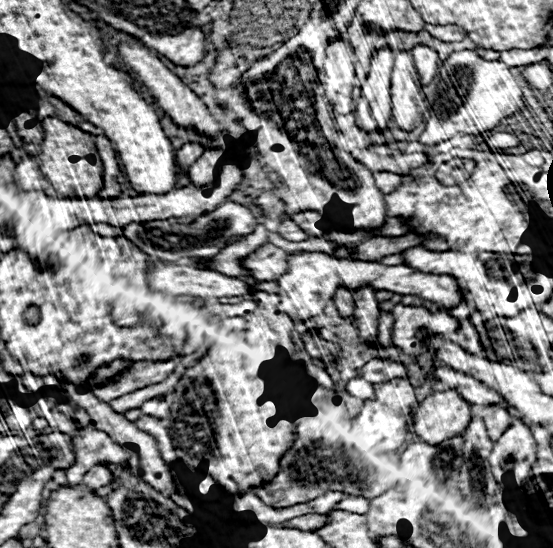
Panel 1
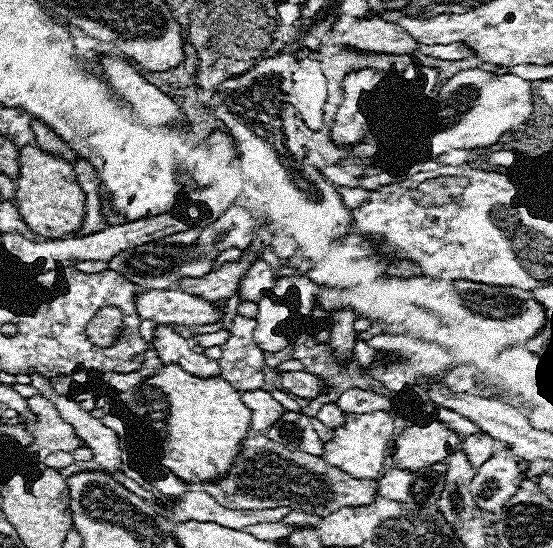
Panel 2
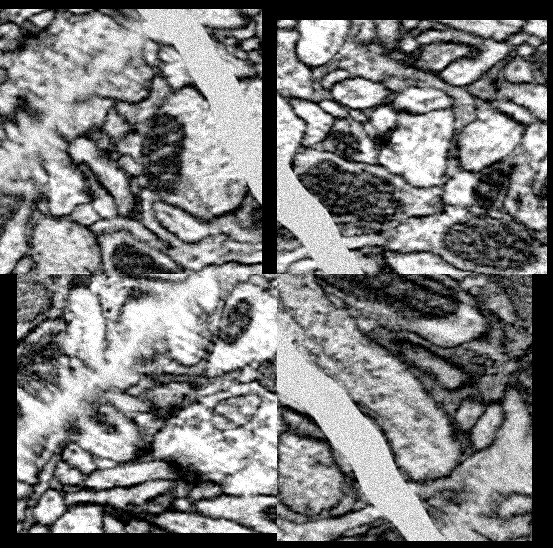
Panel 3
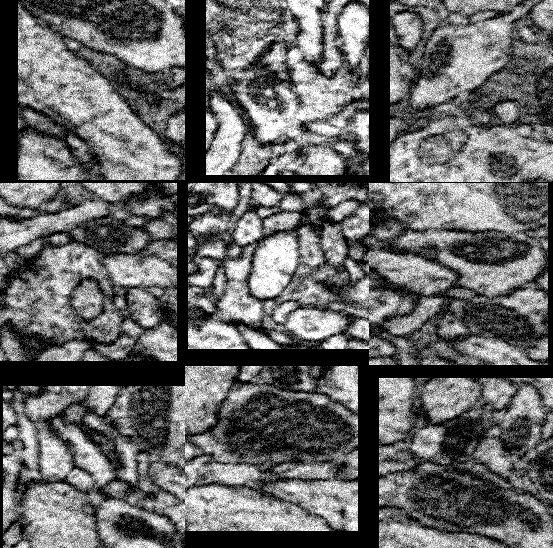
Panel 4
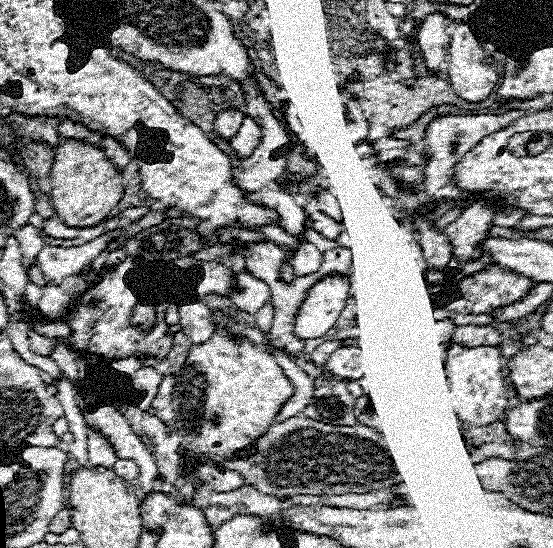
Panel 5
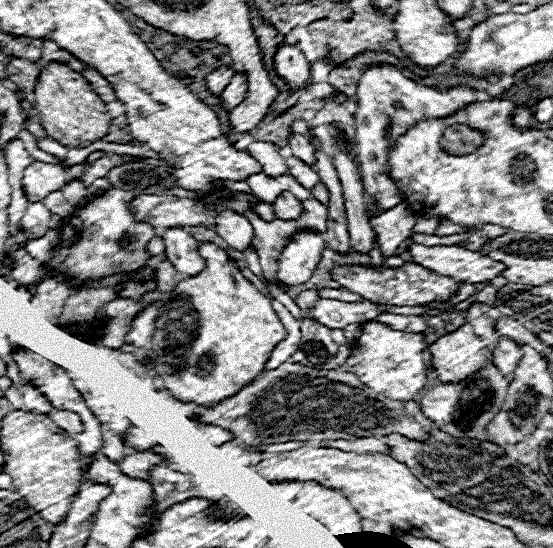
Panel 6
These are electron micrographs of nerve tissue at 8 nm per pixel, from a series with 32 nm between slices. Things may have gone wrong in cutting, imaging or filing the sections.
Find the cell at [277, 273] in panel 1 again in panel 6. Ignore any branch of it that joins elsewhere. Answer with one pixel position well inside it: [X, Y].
[288, 207]

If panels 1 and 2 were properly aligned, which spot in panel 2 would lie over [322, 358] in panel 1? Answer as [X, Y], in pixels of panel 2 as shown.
[293, 389]

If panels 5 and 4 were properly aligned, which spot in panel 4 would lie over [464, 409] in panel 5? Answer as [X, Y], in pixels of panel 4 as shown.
[351, 398]

